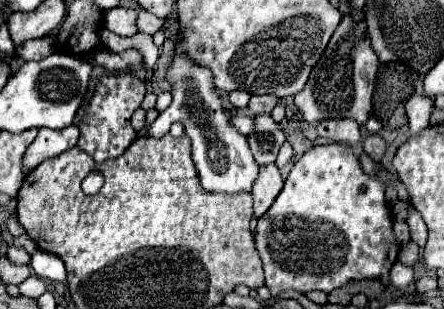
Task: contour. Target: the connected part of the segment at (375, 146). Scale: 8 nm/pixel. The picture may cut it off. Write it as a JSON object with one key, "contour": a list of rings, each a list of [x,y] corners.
{"contour":[[[369,135],[365,141],[363,141],[363,149],[365,153],[375,159],[375,161],[381,161],[381,157],[385,155],[385,141],[379,137],[379,135]]]}

